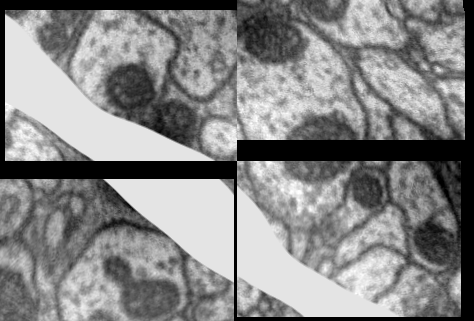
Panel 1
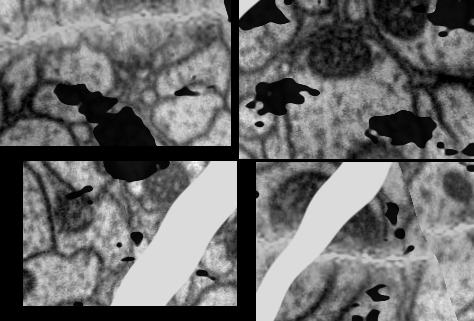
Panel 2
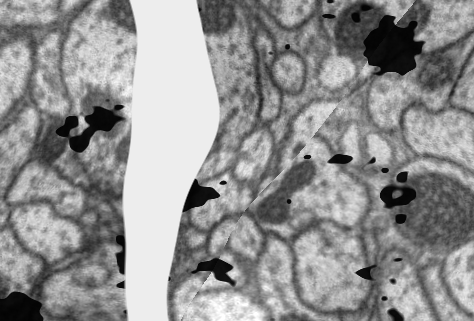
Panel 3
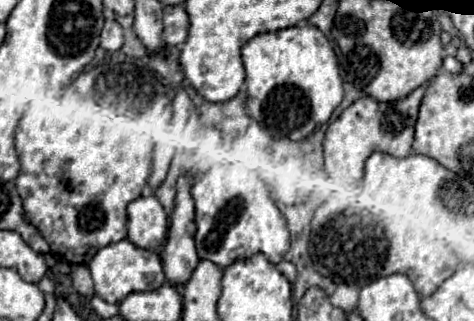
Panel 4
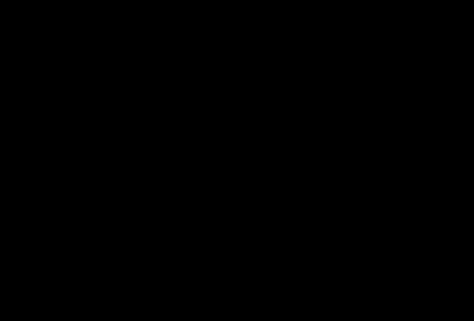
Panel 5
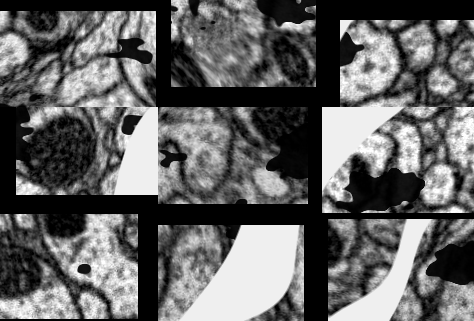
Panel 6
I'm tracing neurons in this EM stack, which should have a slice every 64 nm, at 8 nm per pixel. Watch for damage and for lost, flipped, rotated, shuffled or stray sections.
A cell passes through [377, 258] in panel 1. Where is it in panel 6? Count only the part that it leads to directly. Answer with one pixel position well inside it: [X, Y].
[95, 77]

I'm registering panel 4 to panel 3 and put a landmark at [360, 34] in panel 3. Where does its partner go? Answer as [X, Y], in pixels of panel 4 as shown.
[286, 113]

